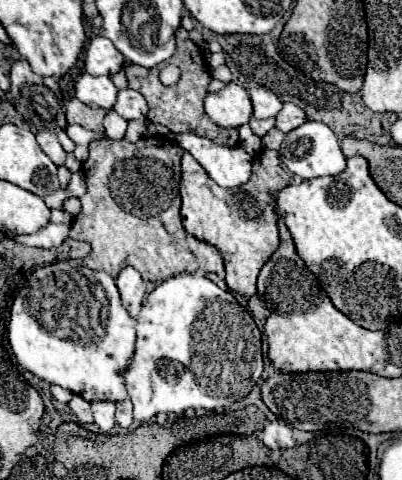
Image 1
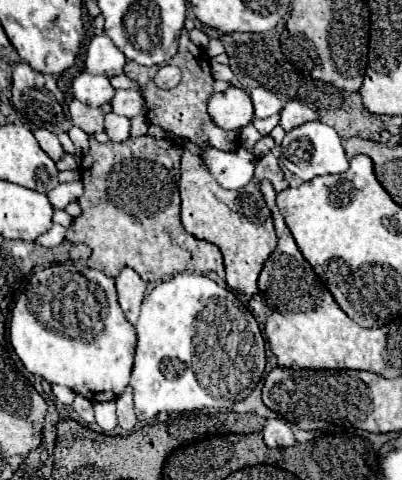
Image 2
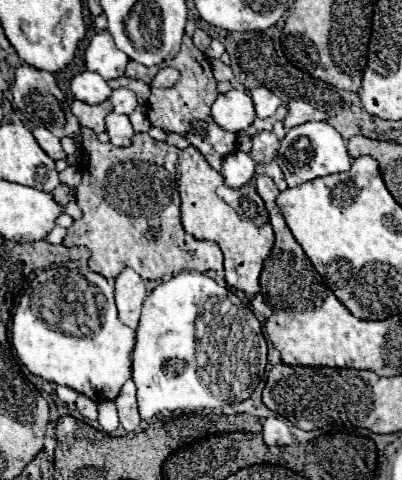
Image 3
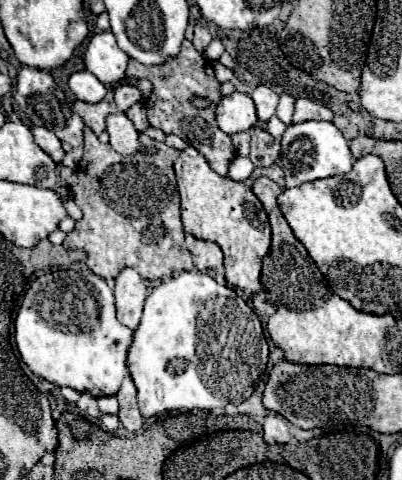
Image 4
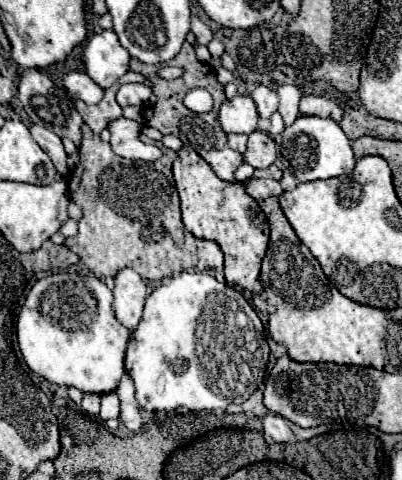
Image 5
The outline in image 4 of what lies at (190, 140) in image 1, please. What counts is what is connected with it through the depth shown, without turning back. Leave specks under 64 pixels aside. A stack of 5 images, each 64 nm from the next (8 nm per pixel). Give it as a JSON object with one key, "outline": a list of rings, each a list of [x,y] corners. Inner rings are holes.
{"outline":[[[238,156],[232,164],[230,164],[230,178],[236,180],[236,182],[242,182],[246,180],[254,170],[254,164],[250,162],[250,158],[246,156]]]}

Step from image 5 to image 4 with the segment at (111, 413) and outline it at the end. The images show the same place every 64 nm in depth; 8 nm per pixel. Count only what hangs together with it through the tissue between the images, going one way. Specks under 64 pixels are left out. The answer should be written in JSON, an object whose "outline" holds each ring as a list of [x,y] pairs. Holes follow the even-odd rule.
{"outline":[[[116,395],[98,398],[97,402],[99,409],[103,414],[118,414],[119,405]]]}

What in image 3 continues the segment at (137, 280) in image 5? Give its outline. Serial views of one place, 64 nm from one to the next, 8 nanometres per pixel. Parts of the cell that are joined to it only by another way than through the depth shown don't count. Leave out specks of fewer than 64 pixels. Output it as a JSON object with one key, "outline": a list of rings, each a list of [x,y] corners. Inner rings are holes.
{"outline":[[[132,268],[120,272],[120,276],[116,278],[116,306],[118,316],[126,326],[130,328],[138,326],[144,298],[146,298],[144,280]]]}

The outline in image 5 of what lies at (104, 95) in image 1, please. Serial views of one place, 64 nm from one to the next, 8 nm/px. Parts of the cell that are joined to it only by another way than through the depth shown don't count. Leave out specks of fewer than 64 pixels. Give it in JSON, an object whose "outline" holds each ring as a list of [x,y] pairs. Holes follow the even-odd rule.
{"outline":[[[68,72],[64,76],[64,88],[78,100],[84,100],[86,104],[98,104],[102,100],[102,88],[90,80],[84,72]]]}

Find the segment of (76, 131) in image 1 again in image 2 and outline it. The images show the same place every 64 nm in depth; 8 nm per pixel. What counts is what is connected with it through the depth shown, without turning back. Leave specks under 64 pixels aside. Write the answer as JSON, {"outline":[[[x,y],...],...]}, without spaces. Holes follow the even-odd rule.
{"outline":[[[72,126],[70,132],[68,132],[68,136],[70,136],[70,140],[76,146],[76,158],[82,158],[88,152],[88,136],[86,136],[86,132],[80,130],[80,128],[76,128],[76,126]]]}

